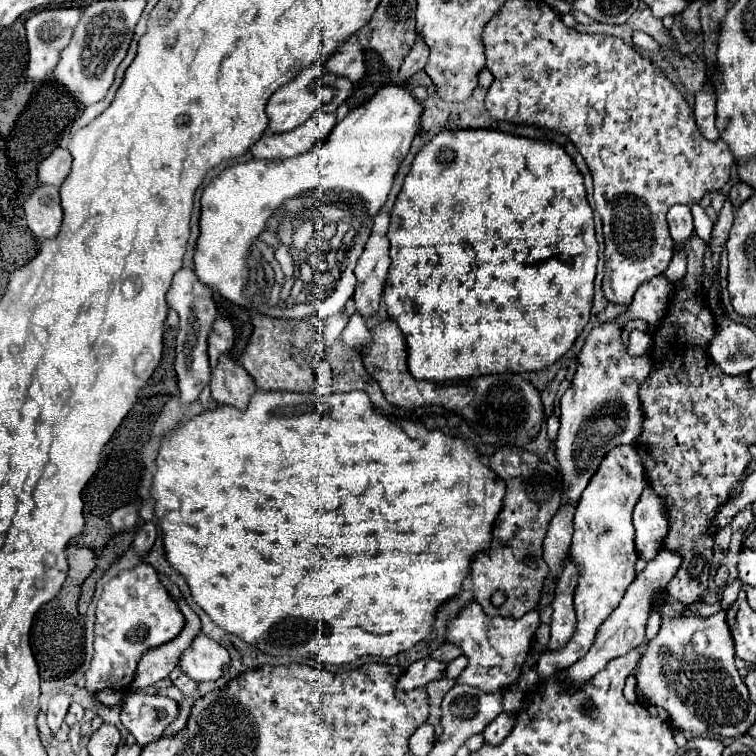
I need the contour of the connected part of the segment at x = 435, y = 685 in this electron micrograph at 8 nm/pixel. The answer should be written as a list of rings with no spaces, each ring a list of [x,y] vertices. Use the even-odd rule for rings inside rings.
[[[437,680],[437,682],[429,682],[427,686],[427,696],[429,696],[429,704],[431,706],[439,706],[443,696],[449,692],[449,688],[453,688],[455,680]]]

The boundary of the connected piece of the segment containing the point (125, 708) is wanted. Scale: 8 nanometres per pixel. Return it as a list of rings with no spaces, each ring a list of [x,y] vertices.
[[[127,690],[119,706],[121,724],[135,736],[141,748],[159,740],[163,730],[179,716],[179,704],[175,700],[139,690]]]

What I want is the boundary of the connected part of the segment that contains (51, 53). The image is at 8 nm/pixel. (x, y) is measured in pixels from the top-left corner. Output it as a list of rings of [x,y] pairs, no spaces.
[[[45,8],[35,12],[25,28],[27,28],[27,44],[29,44],[29,64],[27,64],[27,76],[31,80],[45,80],[51,72],[53,66],[57,64],[57,58],[61,50],[69,44],[69,38],[73,34],[75,24],[81,18],[79,8]]]

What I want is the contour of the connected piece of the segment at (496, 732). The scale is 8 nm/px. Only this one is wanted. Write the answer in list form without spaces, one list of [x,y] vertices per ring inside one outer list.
[[[501,712],[501,714],[499,714],[493,722],[489,722],[489,726],[483,730],[483,738],[485,738],[485,742],[489,742],[489,744],[497,744],[497,742],[501,742],[501,740],[509,734],[511,728],[513,728],[513,716]]]

